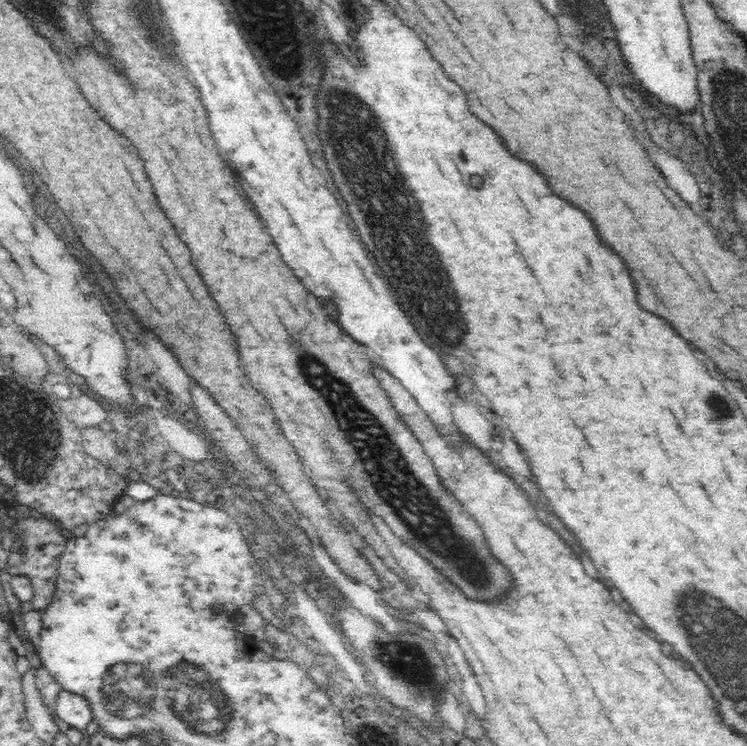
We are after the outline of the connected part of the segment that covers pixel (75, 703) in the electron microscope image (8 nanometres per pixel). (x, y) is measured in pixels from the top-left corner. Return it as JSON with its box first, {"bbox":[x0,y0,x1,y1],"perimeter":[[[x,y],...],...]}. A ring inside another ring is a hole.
{"bbox":[55,688,94,730],"perimeter":[[[61,688],[57,695],[55,712],[70,723],[70,726],[84,730],[86,725],[94,719],[88,697],[64,688]]]}

